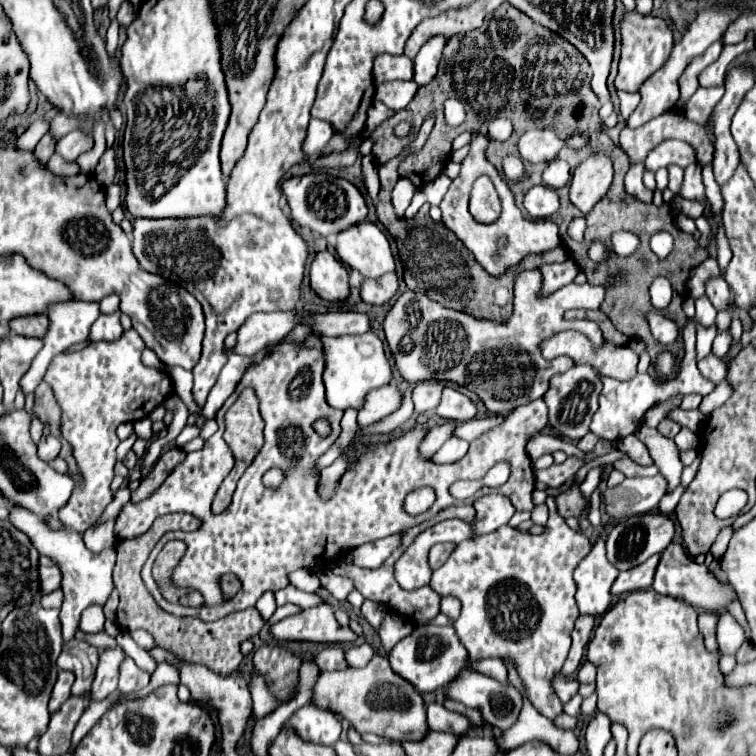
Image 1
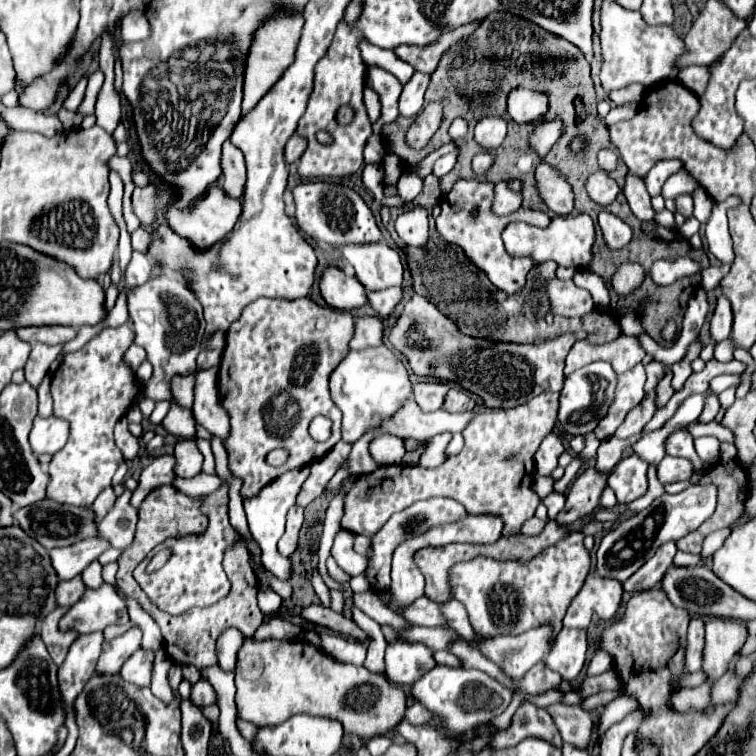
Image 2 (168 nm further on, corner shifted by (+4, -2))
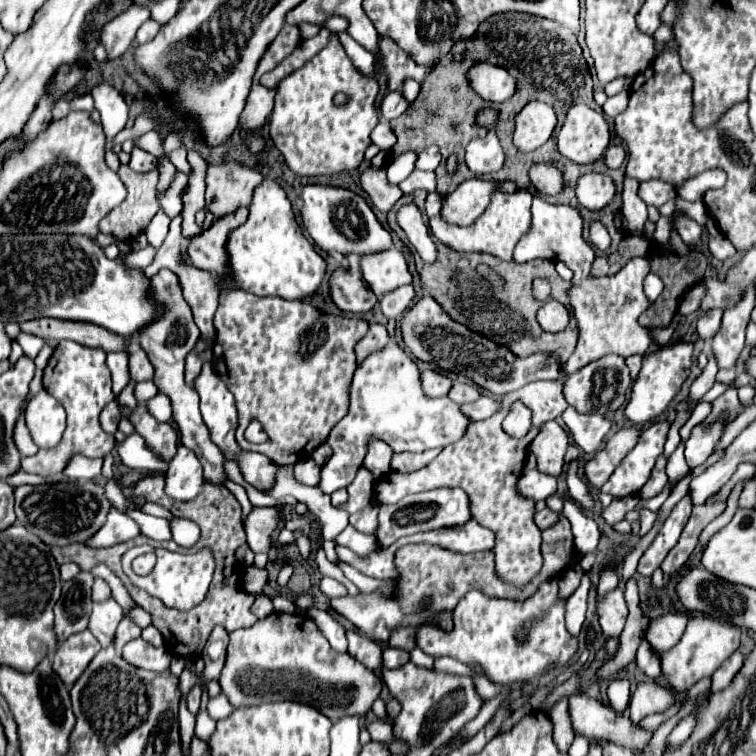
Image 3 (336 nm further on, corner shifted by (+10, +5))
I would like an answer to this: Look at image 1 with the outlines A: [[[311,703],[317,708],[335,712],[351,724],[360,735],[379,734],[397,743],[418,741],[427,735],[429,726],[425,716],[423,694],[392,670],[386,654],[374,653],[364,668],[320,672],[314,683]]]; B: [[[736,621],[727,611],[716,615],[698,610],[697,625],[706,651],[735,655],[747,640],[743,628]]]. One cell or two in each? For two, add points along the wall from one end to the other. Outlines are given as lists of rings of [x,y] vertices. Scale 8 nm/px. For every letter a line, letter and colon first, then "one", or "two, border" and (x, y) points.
A: one
B: two, border (718, 615), (715, 626), (715, 638), (719, 650)

